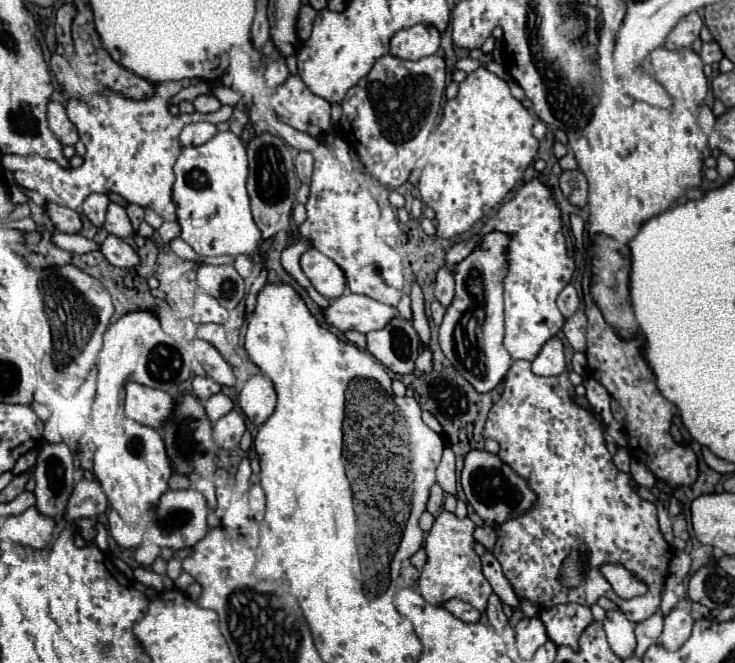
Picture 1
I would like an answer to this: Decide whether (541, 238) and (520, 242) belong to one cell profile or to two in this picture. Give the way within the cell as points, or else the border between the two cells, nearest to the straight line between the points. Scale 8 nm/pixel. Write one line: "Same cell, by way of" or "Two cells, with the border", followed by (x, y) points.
Same cell, by way of (531, 237)

